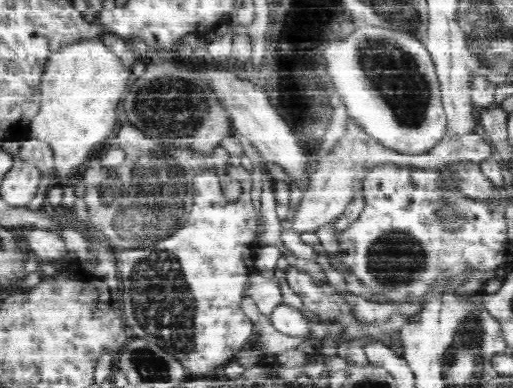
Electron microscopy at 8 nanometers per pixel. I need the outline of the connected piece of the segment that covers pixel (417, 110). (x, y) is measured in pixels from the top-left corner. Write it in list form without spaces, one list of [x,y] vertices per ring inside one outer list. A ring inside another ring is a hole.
[[[359,24],[359,27],[356,29],[357,35],[347,37],[345,41],[335,41],[335,43],[327,45],[327,49],[325,49],[327,71],[329,71],[331,79],[333,79],[333,85],[335,85],[335,89],[337,89],[336,93],[341,95],[341,99],[336,99],[336,101],[341,101],[345,104],[348,116],[353,118],[353,121],[357,122],[357,125],[361,126],[361,129],[365,130],[365,133],[377,139],[378,142],[381,142],[383,146],[388,147],[390,150],[415,155],[425,153],[426,151],[433,149],[433,147],[446,137],[445,131],[447,131],[447,116],[445,115],[442,105],[441,87],[436,76],[436,67],[425,43],[417,40],[417,37],[411,36],[409,33],[391,31],[389,28]]]

